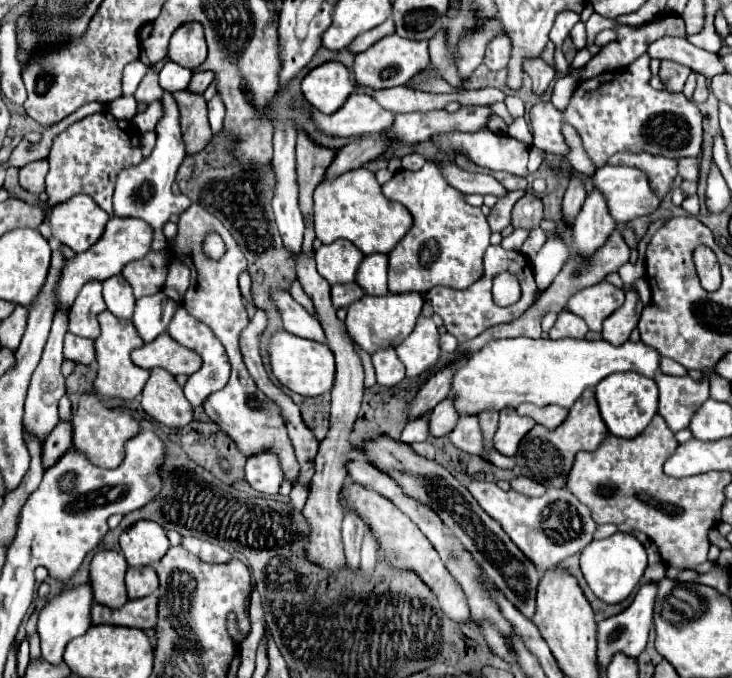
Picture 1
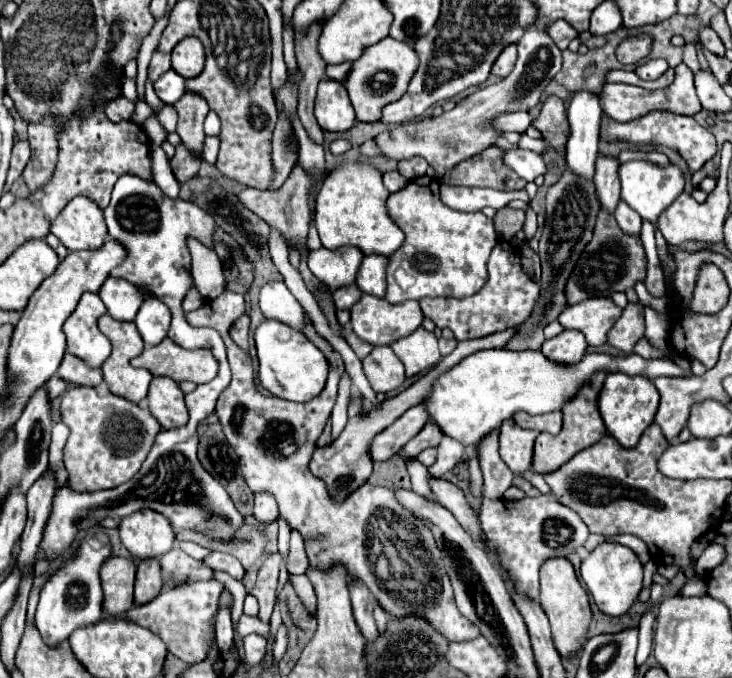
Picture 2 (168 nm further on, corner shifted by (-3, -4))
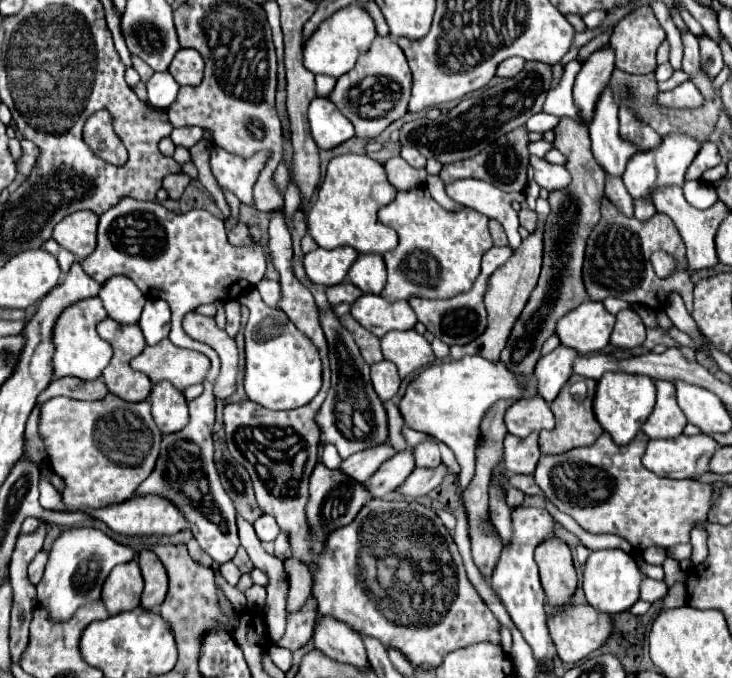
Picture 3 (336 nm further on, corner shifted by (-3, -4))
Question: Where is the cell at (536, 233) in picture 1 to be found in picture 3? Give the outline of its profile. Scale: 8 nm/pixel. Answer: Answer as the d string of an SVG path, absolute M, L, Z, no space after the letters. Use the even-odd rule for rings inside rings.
M525 208L525 210L519 210L519 224L525 226L527 230L535 230L537 226L537 212Z

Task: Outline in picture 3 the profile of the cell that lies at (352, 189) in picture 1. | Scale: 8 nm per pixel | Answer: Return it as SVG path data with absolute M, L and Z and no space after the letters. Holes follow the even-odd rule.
M345 154L329 162L327 176L317 192L317 202L307 212L307 228L321 248L351 246L357 252L385 254L397 244L397 232L377 220L379 208L395 200L397 190L389 184L383 164L369 156Z

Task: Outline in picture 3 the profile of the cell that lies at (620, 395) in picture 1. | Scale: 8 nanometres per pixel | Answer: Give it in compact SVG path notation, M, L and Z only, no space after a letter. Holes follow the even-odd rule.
M607 372L597 382L597 392L593 400L595 418L599 420L601 428L611 434L613 442L619 446L629 444L635 438L643 420L647 420L647 416L651 414L653 406L655 406L655 382L647 376Z

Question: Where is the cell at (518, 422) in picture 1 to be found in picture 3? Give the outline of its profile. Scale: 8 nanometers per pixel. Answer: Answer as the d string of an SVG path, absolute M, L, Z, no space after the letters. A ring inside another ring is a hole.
M513 434L505 436L505 450L503 450L503 466L507 472L515 474L533 474L539 462L539 434L529 434L527 438L519 438Z

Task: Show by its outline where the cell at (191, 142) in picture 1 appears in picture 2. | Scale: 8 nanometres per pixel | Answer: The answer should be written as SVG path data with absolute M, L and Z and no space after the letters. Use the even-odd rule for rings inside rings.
M179 144L175 148L175 156L171 158L171 168L173 168L175 178L181 184L187 182L189 178L193 178L199 172L199 166L201 166L201 156L197 156L191 150L187 150L185 144Z

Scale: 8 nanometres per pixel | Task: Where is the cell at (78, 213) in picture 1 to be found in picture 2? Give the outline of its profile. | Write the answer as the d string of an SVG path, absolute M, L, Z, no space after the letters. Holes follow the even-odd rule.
M77 196L55 218L51 232L71 252L97 250L107 238L103 210L89 198Z

